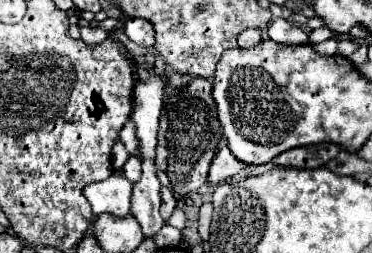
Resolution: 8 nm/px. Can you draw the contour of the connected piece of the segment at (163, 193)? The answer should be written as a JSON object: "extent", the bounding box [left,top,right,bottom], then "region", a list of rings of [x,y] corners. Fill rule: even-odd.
{"extent":[160,187,176,221],"region":[[[162,187],[160,189],[160,197],[162,197],[162,205],[160,205],[160,215],[162,215],[162,219],[166,221],[170,215],[172,215],[172,211],[174,211],[174,205],[176,205],[176,201],[174,201],[174,195],[172,195],[172,191],[170,191],[170,187]]]}

